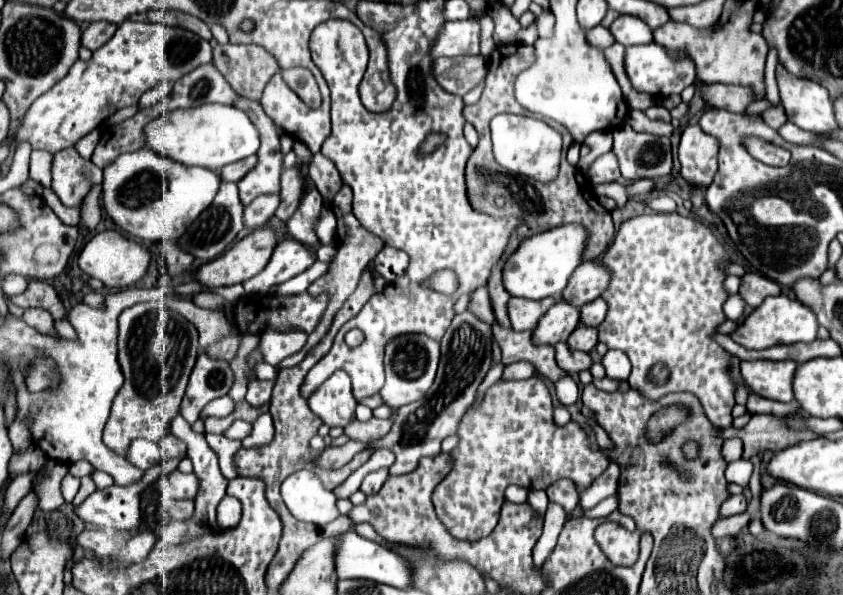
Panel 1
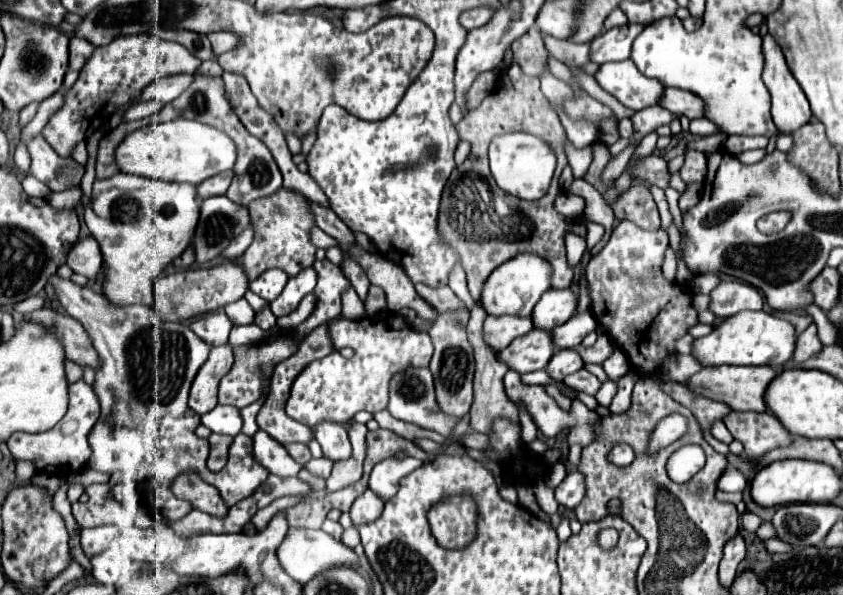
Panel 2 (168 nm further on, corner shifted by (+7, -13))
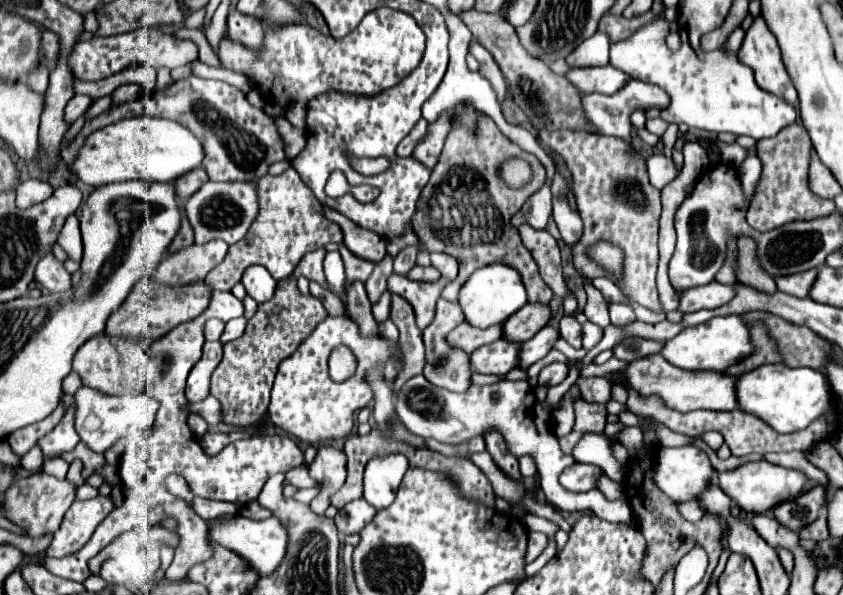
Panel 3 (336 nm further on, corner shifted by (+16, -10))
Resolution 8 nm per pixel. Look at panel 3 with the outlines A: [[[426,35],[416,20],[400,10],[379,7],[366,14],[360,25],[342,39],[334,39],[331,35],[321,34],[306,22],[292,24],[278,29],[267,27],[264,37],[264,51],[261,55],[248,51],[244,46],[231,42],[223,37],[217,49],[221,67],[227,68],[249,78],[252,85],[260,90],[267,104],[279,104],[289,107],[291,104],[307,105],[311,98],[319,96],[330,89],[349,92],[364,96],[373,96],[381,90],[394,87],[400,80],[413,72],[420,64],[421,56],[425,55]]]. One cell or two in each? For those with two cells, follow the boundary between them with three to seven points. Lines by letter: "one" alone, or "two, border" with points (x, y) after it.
A: one

